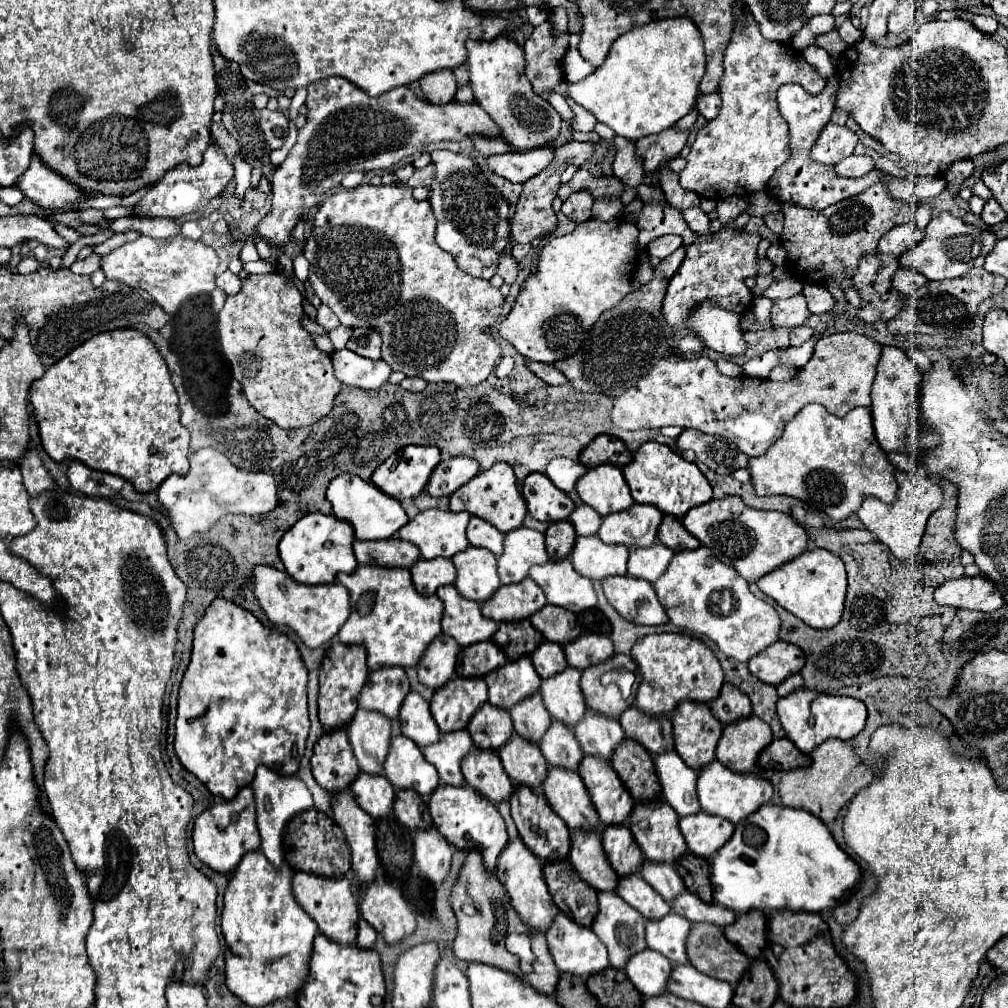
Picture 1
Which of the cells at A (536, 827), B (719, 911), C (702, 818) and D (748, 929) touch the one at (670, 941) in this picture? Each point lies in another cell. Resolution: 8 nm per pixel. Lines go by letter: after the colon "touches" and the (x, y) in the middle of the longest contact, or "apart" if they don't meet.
A: apart
B: touches (681, 915)
C: apart
D: apart

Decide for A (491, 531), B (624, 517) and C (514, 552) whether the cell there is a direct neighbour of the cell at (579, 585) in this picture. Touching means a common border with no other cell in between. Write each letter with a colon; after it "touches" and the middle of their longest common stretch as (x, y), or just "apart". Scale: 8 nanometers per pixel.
A: apart
B: apart
C: touches (535, 564)

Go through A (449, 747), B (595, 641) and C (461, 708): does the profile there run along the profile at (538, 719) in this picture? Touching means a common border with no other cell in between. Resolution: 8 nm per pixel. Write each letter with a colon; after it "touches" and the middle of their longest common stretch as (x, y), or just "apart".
A: apart
B: apart
C: apart

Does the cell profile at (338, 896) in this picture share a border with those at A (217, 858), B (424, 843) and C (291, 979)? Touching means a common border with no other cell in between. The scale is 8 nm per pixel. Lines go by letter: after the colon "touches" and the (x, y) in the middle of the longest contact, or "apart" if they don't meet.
A: apart
B: apart
C: touches (301, 905)

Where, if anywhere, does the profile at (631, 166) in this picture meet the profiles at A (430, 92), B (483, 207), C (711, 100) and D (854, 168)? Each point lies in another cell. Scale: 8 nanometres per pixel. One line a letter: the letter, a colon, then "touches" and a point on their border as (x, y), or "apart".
A: apart
B: apart
C: apart
D: apart

